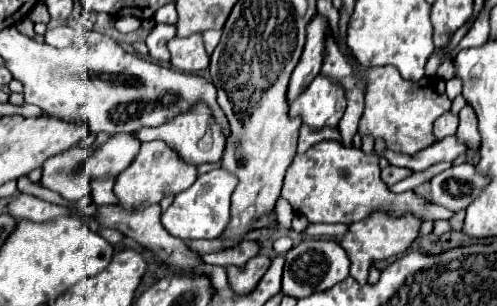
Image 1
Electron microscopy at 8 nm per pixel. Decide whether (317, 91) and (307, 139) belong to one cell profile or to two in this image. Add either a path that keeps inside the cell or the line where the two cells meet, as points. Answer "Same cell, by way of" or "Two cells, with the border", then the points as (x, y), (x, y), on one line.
Two cells, with the border (304, 124), (316, 130), (337, 127)

